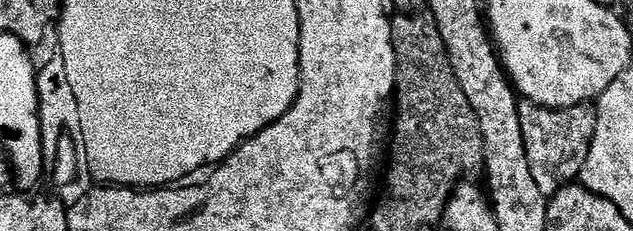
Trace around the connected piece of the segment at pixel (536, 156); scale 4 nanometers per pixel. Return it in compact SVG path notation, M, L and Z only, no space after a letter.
M524 100L520 102L522 140L526 144L526 156L530 160L530 173L538 183L538 189L551 196L563 186L575 183L586 164L592 137L596 131L596 112L591 105L567 106L555 110Z

